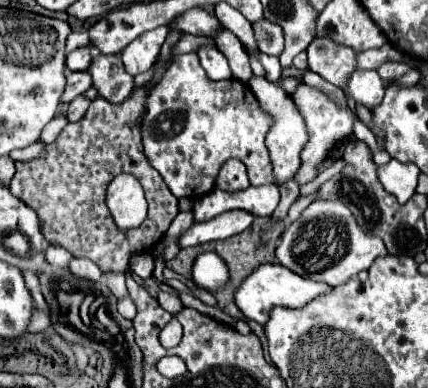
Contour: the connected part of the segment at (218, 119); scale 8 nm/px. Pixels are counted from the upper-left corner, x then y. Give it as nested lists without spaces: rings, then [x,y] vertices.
[[[181,54],[165,70],[161,80],[145,98],[147,112],[141,120],[143,154],[163,176],[175,198],[203,196],[215,186],[215,178],[225,160],[237,158],[247,166],[253,186],[275,182],[265,148],[265,136],[273,118],[261,110],[249,86],[239,80],[213,82],[205,76],[197,54]]]

